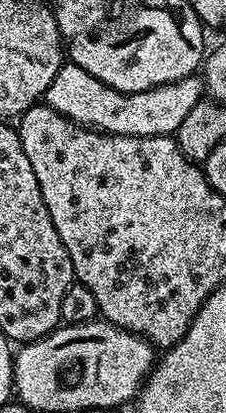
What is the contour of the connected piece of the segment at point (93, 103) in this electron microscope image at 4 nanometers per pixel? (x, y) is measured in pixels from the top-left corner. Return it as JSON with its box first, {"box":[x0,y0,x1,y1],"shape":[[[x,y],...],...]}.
{"box":[43,64,206,136],"shape":[[[62,64],[55,82],[47,86],[43,100],[51,110],[66,116],[71,122],[106,132],[112,136],[173,136],[183,118],[206,95],[205,81],[194,74],[177,80],[174,84],[155,86],[146,92],[120,92],[87,74],[78,64]]]}

